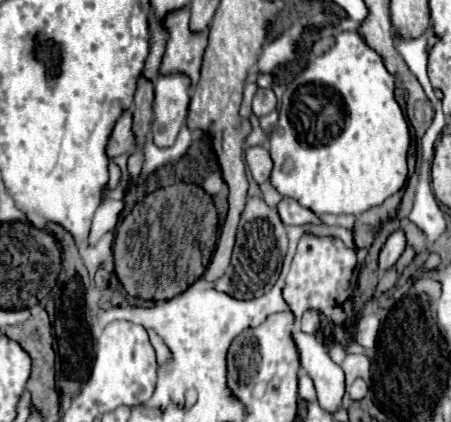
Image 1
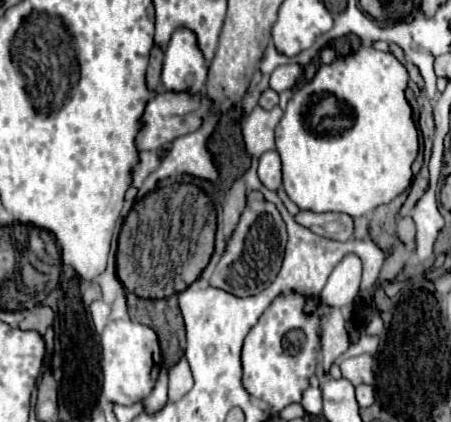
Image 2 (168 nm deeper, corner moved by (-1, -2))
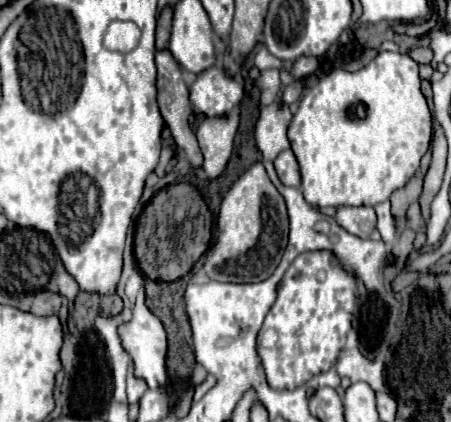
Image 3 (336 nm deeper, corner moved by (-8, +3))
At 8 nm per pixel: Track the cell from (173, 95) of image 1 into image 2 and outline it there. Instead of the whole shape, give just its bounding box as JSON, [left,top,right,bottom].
[161,29,205,95]

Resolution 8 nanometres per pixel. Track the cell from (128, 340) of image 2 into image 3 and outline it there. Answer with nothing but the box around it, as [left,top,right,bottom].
[118,286,168,388]

